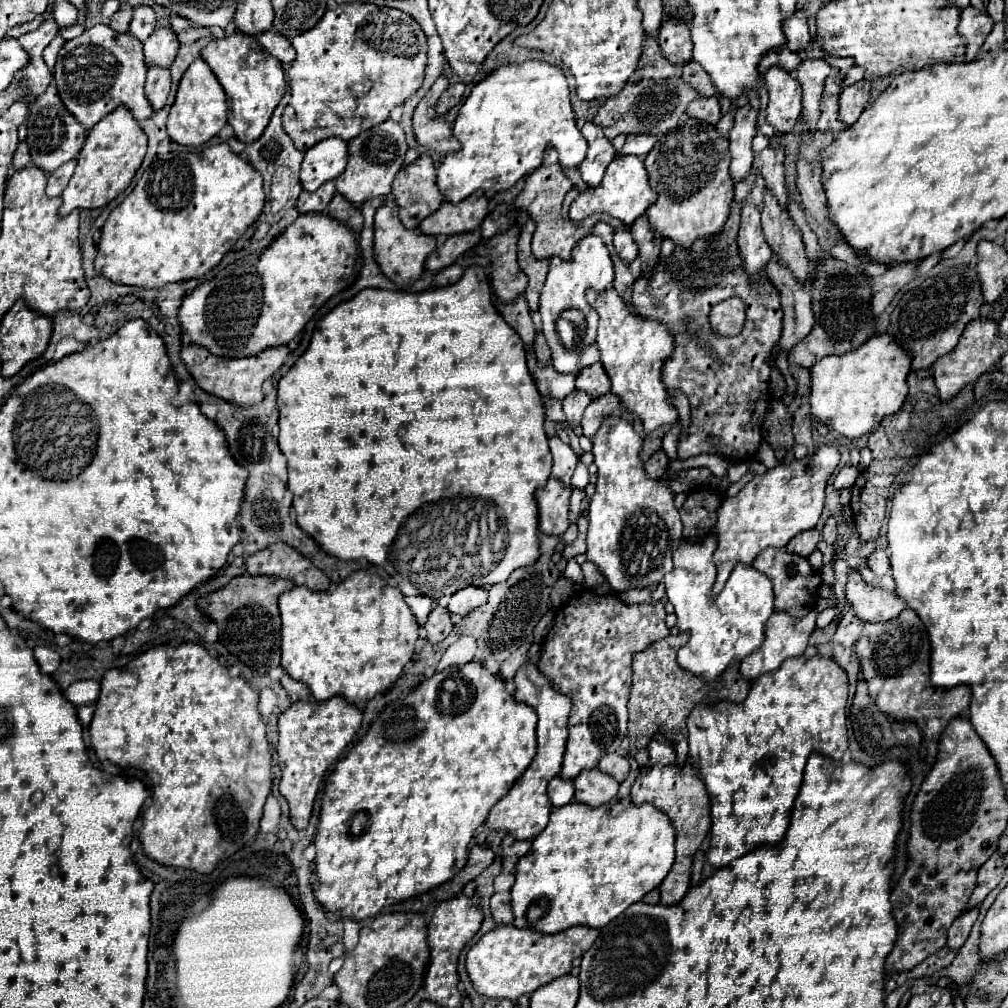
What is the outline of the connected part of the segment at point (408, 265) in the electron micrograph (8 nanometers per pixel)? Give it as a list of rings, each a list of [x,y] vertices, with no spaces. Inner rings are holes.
[[[394,201],[384,203],[376,211],[374,219],[374,255],[382,273],[396,285],[412,285],[424,271],[426,257],[436,249],[436,237],[420,233],[420,229],[410,231],[398,219],[398,205]]]

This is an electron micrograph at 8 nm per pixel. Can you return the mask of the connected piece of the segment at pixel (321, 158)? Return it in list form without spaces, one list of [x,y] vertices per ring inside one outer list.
[[[330,137],[326,141],[320,141],[312,149],[306,151],[304,163],[300,169],[300,181],[304,191],[316,191],[322,183],[336,179],[344,173],[348,163],[348,143]]]

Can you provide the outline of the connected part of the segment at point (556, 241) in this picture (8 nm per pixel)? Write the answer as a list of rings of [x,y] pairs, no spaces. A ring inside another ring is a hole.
[[[548,149],[546,155],[544,155],[544,161],[542,165],[526,179],[526,185],[522,189],[522,193],[516,197],[514,205],[518,209],[524,209],[530,213],[530,217],[536,221],[536,233],[534,233],[534,239],[532,239],[532,253],[536,259],[544,259],[544,257],[552,257],[552,255],[558,255],[560,259],[570,259],[570,251],[572,251],[572,245],[582,239],[584,235],[588,233],[582,233],[582,223],[574,223],[574,221],[568,221],[562,217],[562,203],[564,203],[564,197],[566,193],[574,187],[570,183],[570,179],[562,173],[562,167],[556,163],[558,157],[554,153],[554,149]]]

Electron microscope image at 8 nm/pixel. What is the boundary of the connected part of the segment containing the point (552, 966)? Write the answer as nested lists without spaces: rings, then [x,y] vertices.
[[[498,925],[480,937],[466,955],[466,969],[474,989],[484,997],[518,999],[524,993],[534,993],[556,977],[568,975],[572,961],[582,957],[598,937],[598,929],[570,927],[558,935],[534,933],[534,929],[518,929],[514,925]]]

